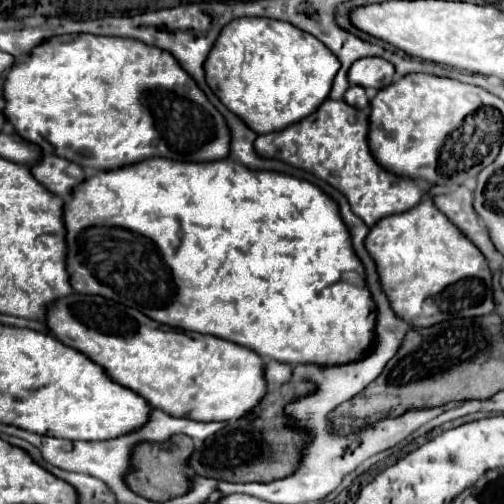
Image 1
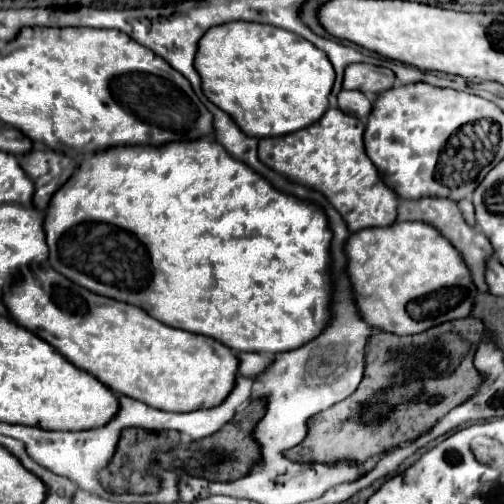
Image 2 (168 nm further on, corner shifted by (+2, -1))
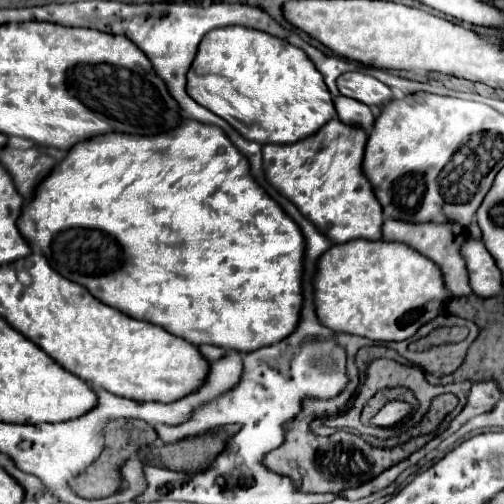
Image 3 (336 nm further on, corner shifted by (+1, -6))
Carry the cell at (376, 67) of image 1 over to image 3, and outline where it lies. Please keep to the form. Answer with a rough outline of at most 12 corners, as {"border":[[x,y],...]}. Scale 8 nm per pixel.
{"border":[[344,73],[344,97],[366,105],[392,99],[390,87],[364,73]]}

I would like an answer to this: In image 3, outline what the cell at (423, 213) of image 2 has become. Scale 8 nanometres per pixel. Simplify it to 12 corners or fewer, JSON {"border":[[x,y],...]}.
{"border":[[386,219],[382,239],[440,267],[454,297],[470,295],[456,223]]}

